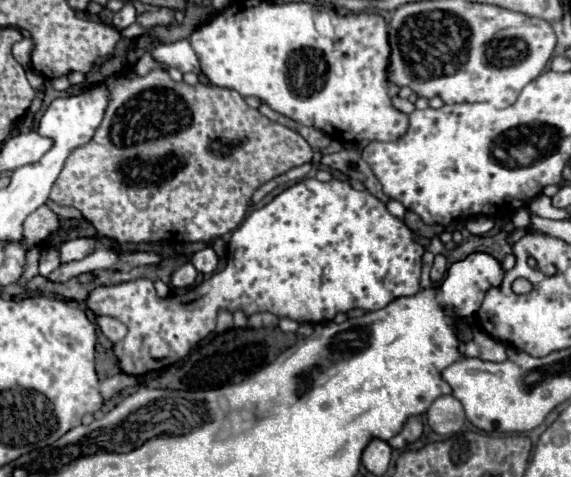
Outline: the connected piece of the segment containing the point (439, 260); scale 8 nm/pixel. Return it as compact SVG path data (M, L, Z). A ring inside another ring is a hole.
M438 254L434 258L434 264L432 264L432 270L430 270L430 276L432 276L432 282L440 282L442 276L446 272L446 256L444 254Z

